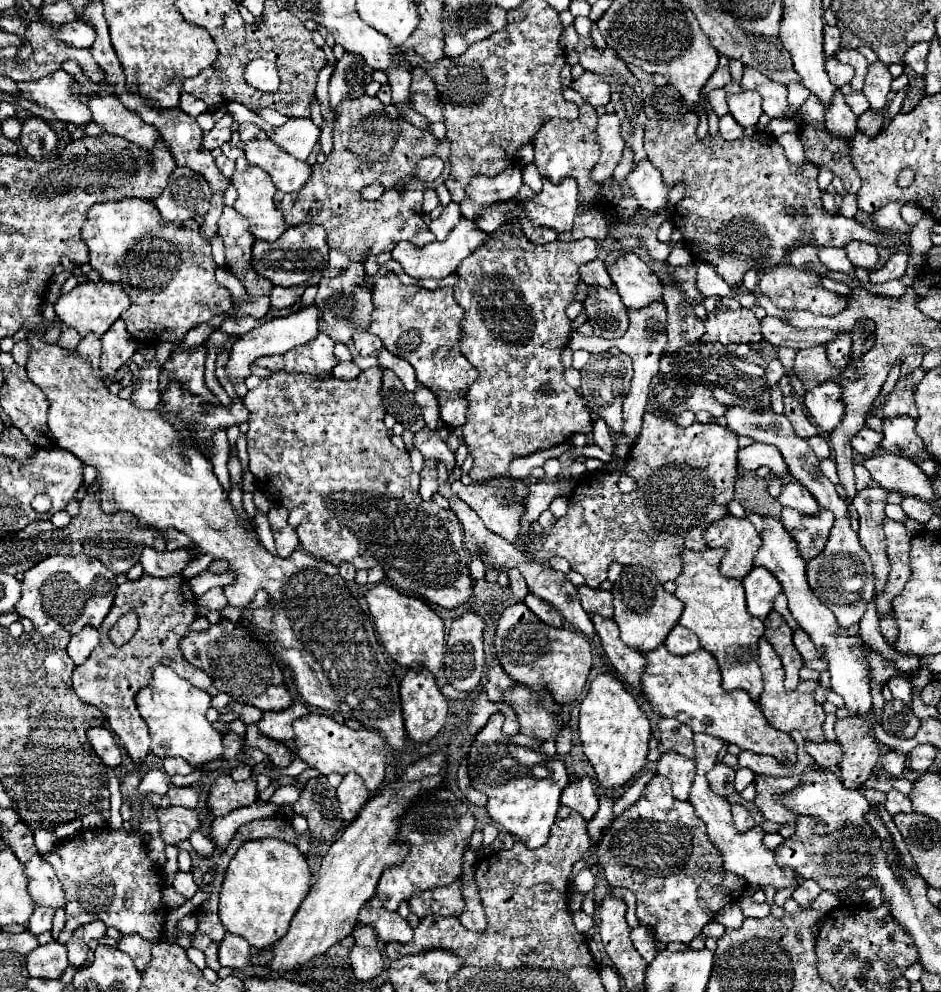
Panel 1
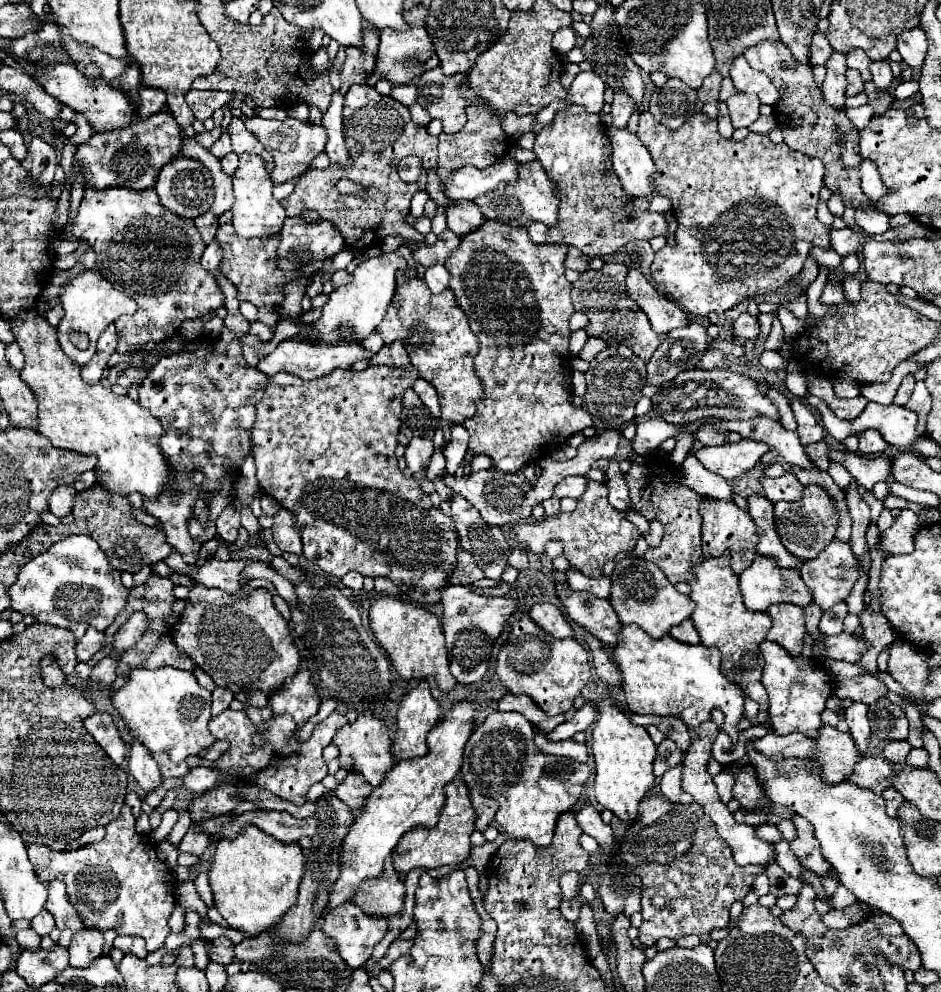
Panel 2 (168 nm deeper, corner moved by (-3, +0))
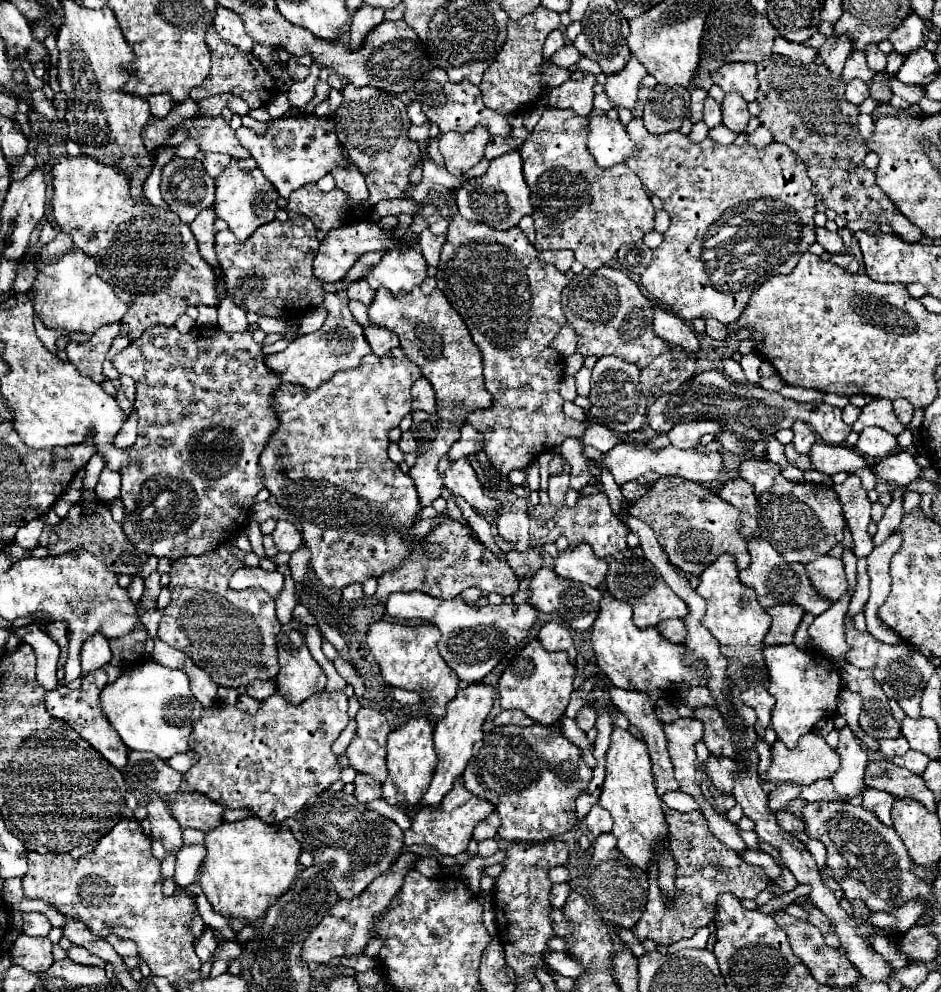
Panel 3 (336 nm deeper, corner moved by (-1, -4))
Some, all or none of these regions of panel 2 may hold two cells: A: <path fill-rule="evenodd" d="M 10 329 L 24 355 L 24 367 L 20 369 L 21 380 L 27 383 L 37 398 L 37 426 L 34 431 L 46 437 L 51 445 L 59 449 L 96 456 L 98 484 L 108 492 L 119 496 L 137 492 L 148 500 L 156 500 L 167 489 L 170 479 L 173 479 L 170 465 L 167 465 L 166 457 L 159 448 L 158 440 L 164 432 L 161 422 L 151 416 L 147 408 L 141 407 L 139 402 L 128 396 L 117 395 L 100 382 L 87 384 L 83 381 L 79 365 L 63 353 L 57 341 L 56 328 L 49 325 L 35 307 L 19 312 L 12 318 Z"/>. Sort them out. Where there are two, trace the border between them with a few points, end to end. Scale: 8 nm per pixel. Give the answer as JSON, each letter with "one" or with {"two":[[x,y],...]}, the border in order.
{"A":"one"}

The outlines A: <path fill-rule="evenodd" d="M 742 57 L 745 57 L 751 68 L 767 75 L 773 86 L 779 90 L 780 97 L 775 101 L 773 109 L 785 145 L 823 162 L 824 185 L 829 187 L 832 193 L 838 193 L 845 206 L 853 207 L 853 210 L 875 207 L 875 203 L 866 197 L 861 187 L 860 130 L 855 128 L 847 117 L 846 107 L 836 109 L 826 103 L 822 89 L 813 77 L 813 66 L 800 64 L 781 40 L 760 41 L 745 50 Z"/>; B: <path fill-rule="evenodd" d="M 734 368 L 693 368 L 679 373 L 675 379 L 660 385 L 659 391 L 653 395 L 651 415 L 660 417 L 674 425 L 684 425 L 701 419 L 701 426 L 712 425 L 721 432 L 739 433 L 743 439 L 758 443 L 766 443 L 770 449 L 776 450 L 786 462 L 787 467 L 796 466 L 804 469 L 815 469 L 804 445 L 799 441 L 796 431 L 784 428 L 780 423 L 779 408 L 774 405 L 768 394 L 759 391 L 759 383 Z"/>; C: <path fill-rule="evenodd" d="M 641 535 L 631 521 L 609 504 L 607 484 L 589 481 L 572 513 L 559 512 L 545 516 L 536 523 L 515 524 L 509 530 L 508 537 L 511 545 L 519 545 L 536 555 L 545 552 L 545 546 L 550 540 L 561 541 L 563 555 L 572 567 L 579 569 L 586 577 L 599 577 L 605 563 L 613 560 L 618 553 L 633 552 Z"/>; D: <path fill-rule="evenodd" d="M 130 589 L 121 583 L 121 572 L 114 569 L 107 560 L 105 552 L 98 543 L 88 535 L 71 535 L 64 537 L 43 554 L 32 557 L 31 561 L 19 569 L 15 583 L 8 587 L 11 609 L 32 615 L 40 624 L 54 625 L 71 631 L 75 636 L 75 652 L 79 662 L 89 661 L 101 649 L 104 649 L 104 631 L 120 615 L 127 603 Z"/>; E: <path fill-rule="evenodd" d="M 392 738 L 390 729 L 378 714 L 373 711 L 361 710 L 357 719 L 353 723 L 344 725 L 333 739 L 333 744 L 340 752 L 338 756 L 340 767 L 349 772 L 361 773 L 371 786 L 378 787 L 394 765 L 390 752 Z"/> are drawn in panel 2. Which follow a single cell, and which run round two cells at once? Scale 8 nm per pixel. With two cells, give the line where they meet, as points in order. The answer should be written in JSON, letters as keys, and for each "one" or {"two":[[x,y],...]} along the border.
{"A":"one","B":{"two":[[701,419],[703,417],[718,417],[746,420],[762,415],[779,421]]},"C":"one","D":{"two":[[103,632],[90,627],[76,642]]},"E":"one"}

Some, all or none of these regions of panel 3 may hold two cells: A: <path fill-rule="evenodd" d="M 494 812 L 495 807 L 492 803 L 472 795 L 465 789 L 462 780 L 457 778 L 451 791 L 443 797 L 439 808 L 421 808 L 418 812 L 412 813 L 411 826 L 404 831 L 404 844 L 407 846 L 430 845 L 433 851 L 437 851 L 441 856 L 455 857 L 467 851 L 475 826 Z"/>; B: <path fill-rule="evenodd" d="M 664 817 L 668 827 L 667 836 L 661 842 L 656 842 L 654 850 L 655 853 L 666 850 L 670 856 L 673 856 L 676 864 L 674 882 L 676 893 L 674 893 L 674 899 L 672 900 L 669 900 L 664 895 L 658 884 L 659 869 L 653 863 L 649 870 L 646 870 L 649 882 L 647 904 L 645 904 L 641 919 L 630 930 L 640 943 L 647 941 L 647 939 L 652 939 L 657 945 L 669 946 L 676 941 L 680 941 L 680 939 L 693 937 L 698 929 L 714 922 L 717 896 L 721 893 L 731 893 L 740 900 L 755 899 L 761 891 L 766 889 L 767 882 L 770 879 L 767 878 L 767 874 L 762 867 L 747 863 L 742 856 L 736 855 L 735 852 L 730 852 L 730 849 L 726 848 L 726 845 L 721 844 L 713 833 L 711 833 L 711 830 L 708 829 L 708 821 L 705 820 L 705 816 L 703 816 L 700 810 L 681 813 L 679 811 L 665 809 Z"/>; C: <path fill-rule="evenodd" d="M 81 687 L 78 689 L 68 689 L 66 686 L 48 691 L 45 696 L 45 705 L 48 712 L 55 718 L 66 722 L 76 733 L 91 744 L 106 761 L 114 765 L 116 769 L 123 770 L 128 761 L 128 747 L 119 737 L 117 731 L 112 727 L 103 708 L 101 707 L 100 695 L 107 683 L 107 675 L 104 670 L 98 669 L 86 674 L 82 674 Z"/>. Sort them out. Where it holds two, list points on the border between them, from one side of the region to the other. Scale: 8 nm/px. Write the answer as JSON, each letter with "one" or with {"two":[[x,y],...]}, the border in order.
{"A":"one","B":"one","C":"one"}

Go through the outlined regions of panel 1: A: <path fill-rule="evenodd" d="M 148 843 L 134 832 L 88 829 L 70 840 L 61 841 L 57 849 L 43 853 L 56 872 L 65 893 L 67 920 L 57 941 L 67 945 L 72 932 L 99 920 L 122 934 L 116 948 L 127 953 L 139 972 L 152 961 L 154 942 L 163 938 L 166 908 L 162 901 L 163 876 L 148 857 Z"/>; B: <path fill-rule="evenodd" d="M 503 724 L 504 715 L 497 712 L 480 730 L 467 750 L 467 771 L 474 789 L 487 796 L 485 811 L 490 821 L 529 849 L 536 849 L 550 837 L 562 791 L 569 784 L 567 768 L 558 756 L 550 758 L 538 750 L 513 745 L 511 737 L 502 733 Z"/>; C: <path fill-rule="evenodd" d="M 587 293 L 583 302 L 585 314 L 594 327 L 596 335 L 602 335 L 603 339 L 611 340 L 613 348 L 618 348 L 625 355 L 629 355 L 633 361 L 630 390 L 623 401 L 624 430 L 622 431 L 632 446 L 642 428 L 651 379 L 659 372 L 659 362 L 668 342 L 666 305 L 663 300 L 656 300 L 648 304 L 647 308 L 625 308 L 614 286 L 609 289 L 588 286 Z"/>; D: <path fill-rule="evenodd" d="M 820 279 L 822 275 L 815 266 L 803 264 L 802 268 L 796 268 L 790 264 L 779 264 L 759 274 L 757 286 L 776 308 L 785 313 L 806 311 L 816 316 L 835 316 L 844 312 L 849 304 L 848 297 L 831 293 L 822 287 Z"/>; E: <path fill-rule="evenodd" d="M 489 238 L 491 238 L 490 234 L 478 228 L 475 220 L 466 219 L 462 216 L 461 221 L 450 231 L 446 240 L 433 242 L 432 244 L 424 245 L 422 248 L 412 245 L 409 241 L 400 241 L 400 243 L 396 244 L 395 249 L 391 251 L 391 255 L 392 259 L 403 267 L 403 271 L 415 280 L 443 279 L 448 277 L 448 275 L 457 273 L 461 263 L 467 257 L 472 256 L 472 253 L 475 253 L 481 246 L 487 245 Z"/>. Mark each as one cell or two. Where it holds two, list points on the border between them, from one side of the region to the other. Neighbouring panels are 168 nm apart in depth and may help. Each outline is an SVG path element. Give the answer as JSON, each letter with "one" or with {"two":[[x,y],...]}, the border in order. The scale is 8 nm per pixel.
{"A":{"two":[[122,936],[135,932],[153,942]]},"B":"one","C":{"two":[[627,308],[628,326],[619,337],[611,340]]},"D":"one","E":"one"}

